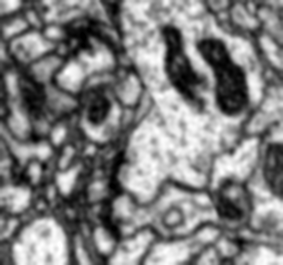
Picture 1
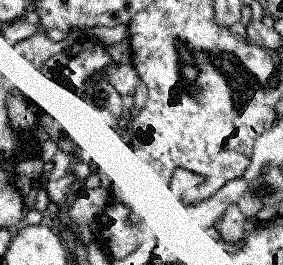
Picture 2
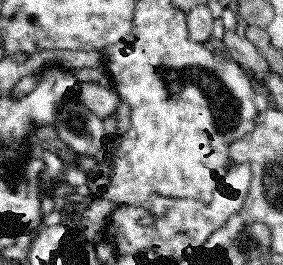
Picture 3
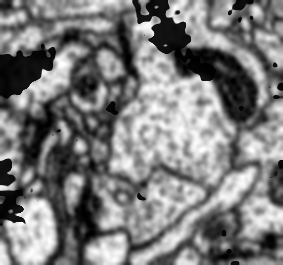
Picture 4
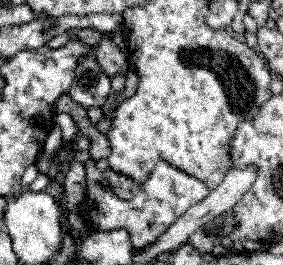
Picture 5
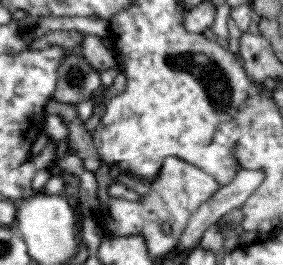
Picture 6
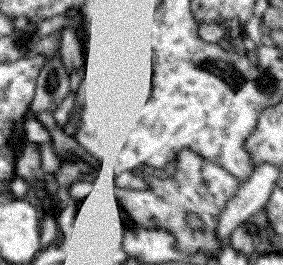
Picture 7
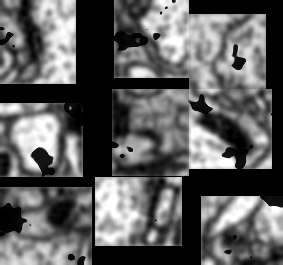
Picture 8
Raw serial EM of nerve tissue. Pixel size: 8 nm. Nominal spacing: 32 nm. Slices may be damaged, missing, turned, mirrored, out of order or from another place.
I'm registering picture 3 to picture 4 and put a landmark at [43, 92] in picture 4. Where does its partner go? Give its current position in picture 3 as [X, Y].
[23, 126]

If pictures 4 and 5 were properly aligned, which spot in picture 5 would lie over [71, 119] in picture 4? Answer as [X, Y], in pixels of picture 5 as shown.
[73, 116]

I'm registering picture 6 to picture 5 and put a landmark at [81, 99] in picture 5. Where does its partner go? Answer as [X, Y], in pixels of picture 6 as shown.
[69, 100]

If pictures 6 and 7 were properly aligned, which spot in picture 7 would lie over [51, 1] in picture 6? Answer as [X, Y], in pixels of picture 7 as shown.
[44, 6]

